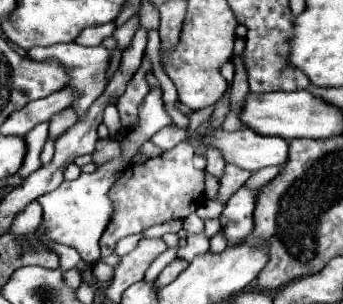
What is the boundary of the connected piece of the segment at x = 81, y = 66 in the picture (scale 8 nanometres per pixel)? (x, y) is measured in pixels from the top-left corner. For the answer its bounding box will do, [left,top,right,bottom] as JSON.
[28,43,112,115]

